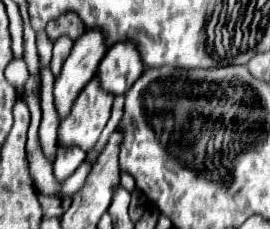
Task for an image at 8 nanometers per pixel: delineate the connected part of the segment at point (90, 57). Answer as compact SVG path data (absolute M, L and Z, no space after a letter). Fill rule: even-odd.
M87 30L79 40L75 40L73 50L63 64L63 70L53 84L55 108L59 114L59 120L67 116L71 102L75 102L79 92L93 78L97 64L101 62L105 52L107 48L103 44L103 34L99 34L97 30Z

